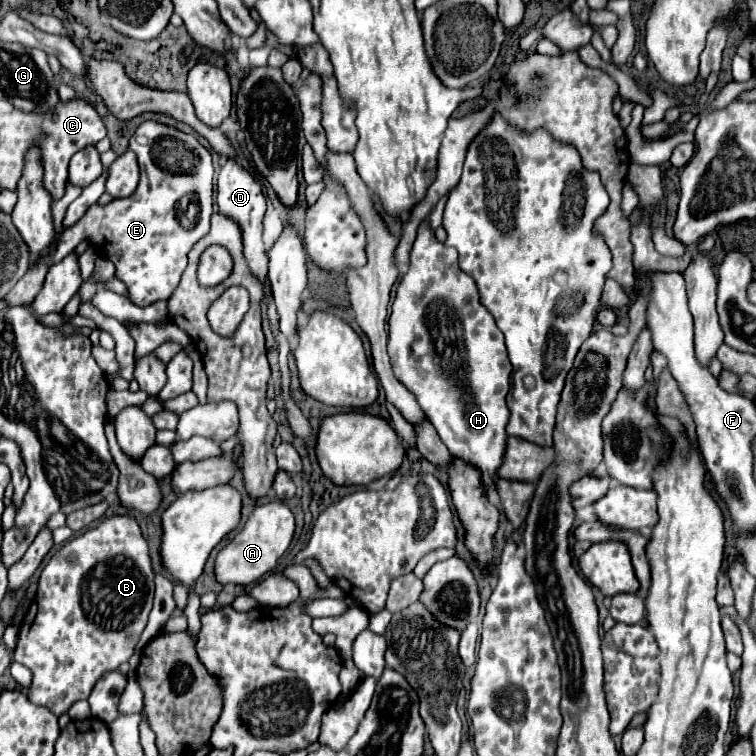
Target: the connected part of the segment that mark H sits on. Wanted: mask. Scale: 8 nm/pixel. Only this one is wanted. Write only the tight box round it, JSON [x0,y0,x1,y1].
[388,221,512,493]

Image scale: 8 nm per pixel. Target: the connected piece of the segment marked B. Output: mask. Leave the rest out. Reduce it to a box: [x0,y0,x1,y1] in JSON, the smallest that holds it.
[14,515,154,717]

